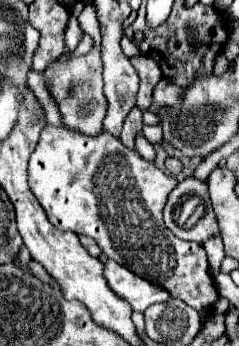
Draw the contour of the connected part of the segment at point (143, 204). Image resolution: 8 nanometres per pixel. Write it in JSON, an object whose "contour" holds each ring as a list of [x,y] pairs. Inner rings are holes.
{"contour":[[[47,125],[29,159],[29,187],[57,229],[93,237],[109,259],[115,259],[135,275],[163,287],[171,297],[185,301],[189,307],[197,309],[199,315],[203,315],[201,321],[205,323],[211,313],[209,307],[213,307],[219,299],[215,279],[209,275],[205,249],[199,243],[181,241],[163,225],[163,207],[175,185],[175,177],[163,173],[155,167],[155,163],[145,161],[137,151],[129,151],[119,139],[107,133],[87,139],[85,135],[75,135],[75,131],[67,131],[65,127]]]}

